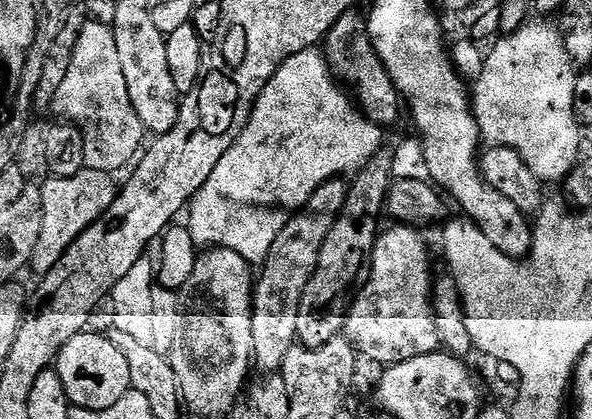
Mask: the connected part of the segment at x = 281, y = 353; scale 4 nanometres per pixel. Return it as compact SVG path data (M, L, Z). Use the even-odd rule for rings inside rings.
M342 177L330 179L324 185L320 185L320 189L312 193L306 206L291 215L280 237L272 241L272 249L265 263L261 264L254 288L252 363L255 368L259 367L262 373L277 372L282 366L284 357L288 355L288 349L295 346L298 337L296 317L300 309L300 297L316 269L316 261L320 257L320 245L324 245L324 237L328 237L328 229L332 229L344 205L347 186L347 180Z

